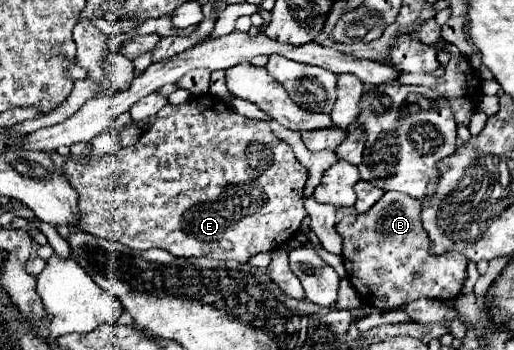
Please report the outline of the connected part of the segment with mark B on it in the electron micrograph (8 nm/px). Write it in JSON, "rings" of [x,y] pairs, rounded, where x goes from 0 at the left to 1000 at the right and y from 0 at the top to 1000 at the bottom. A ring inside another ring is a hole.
{"rings":[[[753,546],[714,609],[695,626],[667,626],[656,660],[667,677],[667,751],[679,803],[706,866],[741,889],[765,889],[819,849],[874,860],[897,837],[909,734],[897,723],[846,734],[831,717],[831,666],[819,649],[819,580],[788,551]]]}

